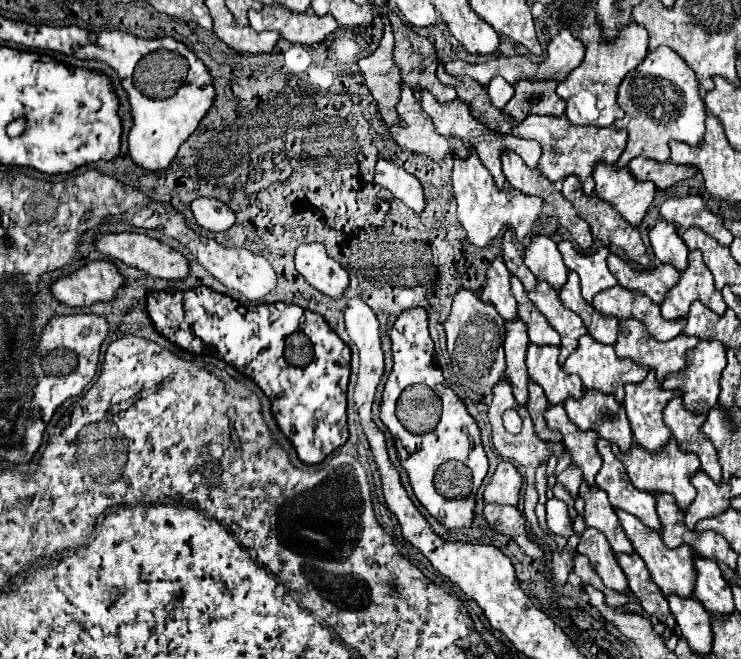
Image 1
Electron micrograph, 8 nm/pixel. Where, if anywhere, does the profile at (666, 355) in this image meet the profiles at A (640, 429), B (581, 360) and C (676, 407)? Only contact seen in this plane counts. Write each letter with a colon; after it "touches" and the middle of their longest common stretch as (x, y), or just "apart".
A: touches (655, 375)
B: touches (629, 357)
C: apart

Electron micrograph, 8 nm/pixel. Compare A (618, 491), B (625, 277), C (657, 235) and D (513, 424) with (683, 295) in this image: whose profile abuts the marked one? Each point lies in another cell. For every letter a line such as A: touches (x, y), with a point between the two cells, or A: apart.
A: apart
B: touches (670, 289)
C: touches (687, 261)
D: apart

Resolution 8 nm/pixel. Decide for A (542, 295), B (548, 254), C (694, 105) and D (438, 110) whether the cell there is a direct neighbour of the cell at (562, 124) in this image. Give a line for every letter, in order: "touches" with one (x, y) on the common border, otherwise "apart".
A: apart
B: apart
C: touches (626, 140)
D: touches (533, 139)

